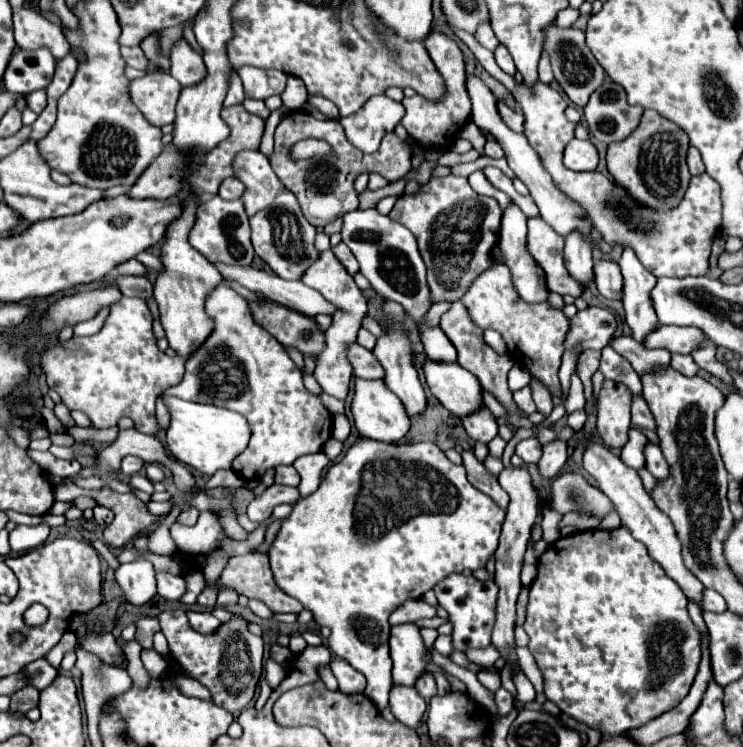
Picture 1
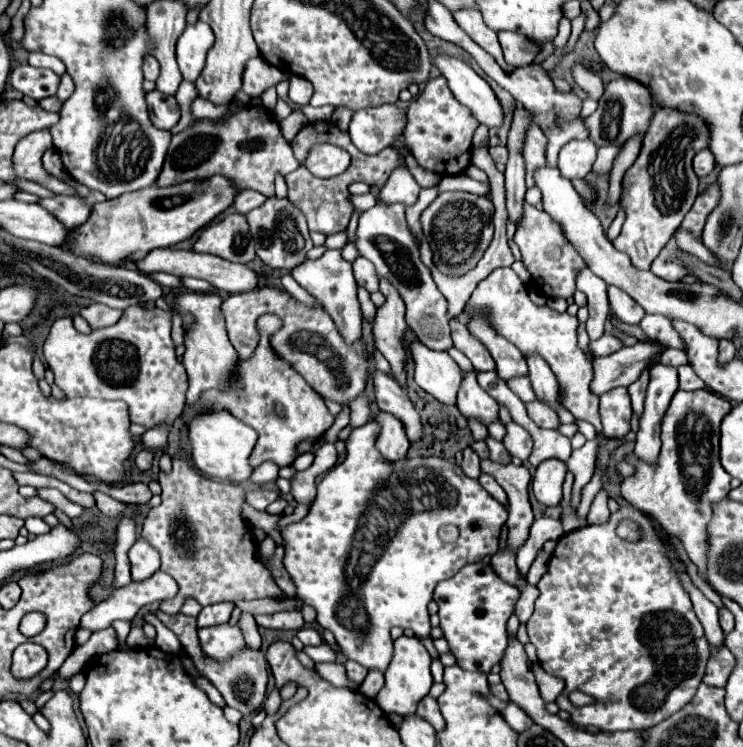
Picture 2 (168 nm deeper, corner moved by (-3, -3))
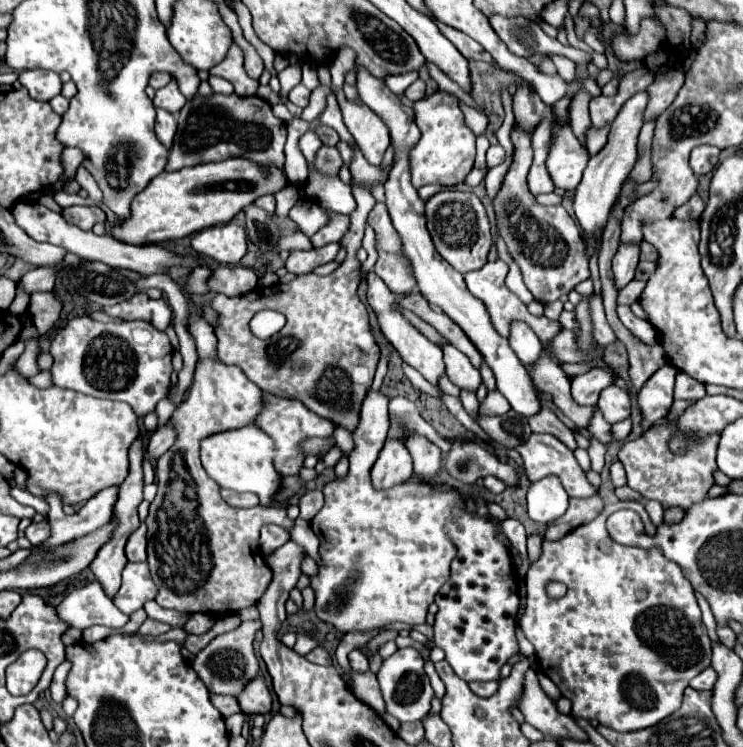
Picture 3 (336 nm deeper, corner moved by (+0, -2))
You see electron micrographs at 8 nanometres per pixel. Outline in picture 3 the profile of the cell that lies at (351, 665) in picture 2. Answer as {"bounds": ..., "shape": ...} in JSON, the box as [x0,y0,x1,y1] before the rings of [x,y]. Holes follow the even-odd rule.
{"bounds":[349,651,369,673],"shape":[[[351,651],[349,653],[349,663],[351,663],[353,671],[359,671],[359,673],[369,671],[369,661],[367,661],[367,657],[361,651]]]}

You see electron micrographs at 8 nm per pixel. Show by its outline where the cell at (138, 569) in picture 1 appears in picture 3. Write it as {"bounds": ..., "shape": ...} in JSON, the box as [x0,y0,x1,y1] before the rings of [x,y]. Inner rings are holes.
{"bounds":[125,523,147,563],"shape":[[[141,523],[139,529],[129,535],[129,541],[127,541],[127,547],[125,547],[125,555],[127,555],[127,559],[131,563],[147,561],[147,539],[145,539],[145,533],[147,533],[147,527],[145,527],[145,523]]]}

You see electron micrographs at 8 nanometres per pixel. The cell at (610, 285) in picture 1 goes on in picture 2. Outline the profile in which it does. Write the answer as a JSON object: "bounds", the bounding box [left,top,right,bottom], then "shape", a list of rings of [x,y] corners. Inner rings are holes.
{"bounds":[608,286,646,324],"shape":[[[616,286],[608,288],[608,298],[612,312],[616,312],[616,316],[620,316],[620,320],[624,320],[626,324],[638,324],[646,314],[626,292],[620,292],[620,288]]]}

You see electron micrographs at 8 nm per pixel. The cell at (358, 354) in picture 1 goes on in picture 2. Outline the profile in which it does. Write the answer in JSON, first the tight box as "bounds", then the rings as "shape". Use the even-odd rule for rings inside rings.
{"bounds":[374,372,426,444],"shape":[[[374,372],[374,386],[376,386],[378,408],[382,412],[396,416],[402,422],[406,436],[412,444],[424,440],[426,434],[422,428],[422,420],[420,420],[414,404],[410,402],[408,394],[404,392],[404,388],[382,372]]]}

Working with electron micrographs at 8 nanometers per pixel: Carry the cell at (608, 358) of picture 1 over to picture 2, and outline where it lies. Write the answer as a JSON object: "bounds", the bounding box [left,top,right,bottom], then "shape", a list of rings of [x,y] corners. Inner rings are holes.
{"bounds":[590,344,652,396],"shape":[[[634,344],[630,348],[620,348],[614,354],[594,358],[594,378],[590,390],[600,396],[616,386],[632,384],[648,360],[652,360],[652,348],[648,348],[648,344]]]}

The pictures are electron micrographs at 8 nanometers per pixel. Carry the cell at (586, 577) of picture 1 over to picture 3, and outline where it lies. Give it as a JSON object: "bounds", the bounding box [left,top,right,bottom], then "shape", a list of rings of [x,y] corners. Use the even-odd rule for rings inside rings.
{"bounds":[519,501,711,731],"shape":[[[619,501],[607,505],[591,523],[569,531],[563,539],[543,541],[543,553],[529,567],[525,577],[527,607],[519,623],[535,647],[541,671],[559,687],[561,695],[571,701],[571,715],[597,721],[615,731],[639,731],[659,723],[681,707],[683,691],[689,681],[711,663],[711,639],[701,623],[701,609],[693,587],[681,573],[681,567],[665,559],[659,547],[625,547],[609,537],[605,521],[619,509],[637,511],[645,533],[655,535],[657,529],[641,503]],[[547,581],[563,581],[567,585],[567,599],[547,597]]]}

